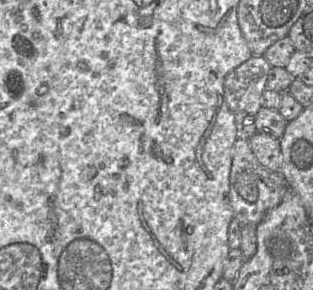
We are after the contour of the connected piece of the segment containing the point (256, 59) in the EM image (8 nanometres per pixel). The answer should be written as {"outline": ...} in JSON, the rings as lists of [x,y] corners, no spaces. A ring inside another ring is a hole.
{"outline":[[[252,55],[226,75],[225,102],[234,115],[237,127],[255,122],[259,110],[263,107],[262,96],[266,90],[270,68],[264,55]]]}

